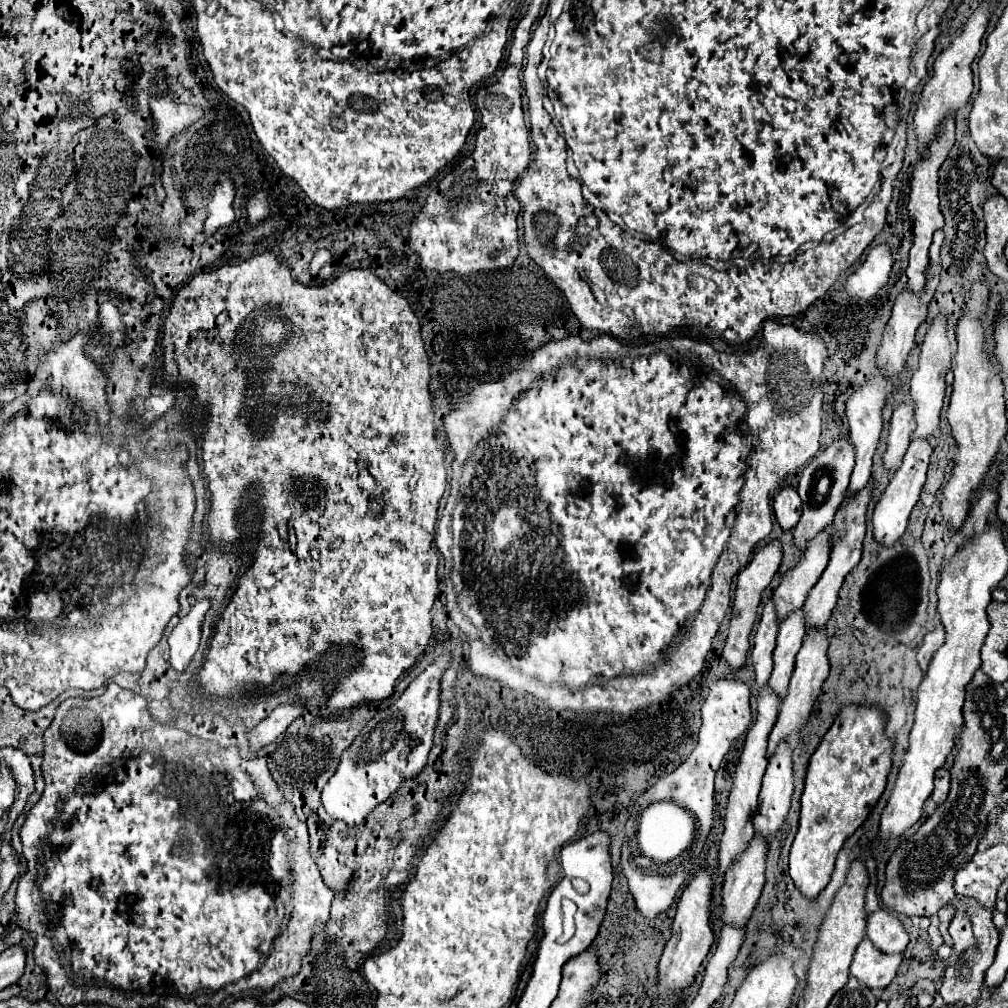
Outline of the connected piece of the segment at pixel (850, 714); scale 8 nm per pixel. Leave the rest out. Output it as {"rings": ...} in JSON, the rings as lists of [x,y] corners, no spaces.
{"rings":[[[844,707],[810,757],[800,799],[800,827],[790,851],[790,877],[810,901],[830,883],[838,851],[884,793],[892,755],[892,741],[884,735],[884,729],[886,719],[880,709]]]}

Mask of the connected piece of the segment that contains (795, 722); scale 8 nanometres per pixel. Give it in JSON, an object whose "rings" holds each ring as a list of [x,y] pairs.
{"rings":[[[824,629],[808,631],[808,635],[804,637],[804,643],[802,643],[802,649],[800,649],[798,655],[796,655],[796,669],[794,669],[794,675],[792,675],[792,679],[790,679],[788,695],[786,695],[786,699],[782,701],[780,713],[778,713],[778,719],[776,719],[776,725],[774,725],[774,729],[770,731],[770,735],[768,735],[768,749],[766,749],[766,757],[768,757],[768,759],[774,755],[776,747],[778,747],[782,741],[788,741],[794,733],[802,731],[802,727],[806,725],[808,715],[810,715],[810,711],[812,711],[812,705],[814,705],[816,697],[822,693],[822,681],[828,677],[828,671],[830,671],[826,651],[828,651],[826,631],[824,631]]]}

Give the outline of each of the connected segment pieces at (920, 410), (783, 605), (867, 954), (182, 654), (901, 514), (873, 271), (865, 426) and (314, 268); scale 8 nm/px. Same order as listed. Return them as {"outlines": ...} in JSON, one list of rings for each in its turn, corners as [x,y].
{"outlines":[[[[938,317],[924,337],[922,351],[920,351],[920,367],[910,381],[910,401],[914,405],[914,419],[918,423],[916,431],[912,433],[912,439],[930,439],[938,435],[940,431],[940,409],[942,409],[942,401],[946,393],[944,377],[950,369],[950,357],[952,353],[950,353],[950,343],[946,337],[946,319]]],[[[822,531],[816,541],[810,543],[810,549],[802,553],[800,563],[786,573],[780,587],[774,589],[774,609],[778,623],[782,623],[794,609],[800,609],[806,601],[808,591],[818,583],[820,575],[828,565],[830,551],[826,549],[826,531]]],[[[864,937],[854,953],[854,961],[850,965],[850,973],[858,977],[866,987],[874,991],[882,991],[894,979],[898,967],[902,963],[902,955],[882,953],[874,947],[874,943]]],[[[202,599],[198,601],[186,617],[180,619],[180,623],[174,627],[174,631],[168,637],[170,645],[170,665],[178,671],[184,671],[190,659],[194,657],[198,643],[200,643],[200,625],[210,609],[210,601]]],[[[912,441],[908,445],[908,451],[906,451],[906,455],[902,459],[900,469],[894,473],[894,477],[890,479],[890,485],[884,489],[878,503],[874,505],[874,515],[872,515],[872,527],[874,529],[872,531],[874,531],[874,539],[880,545],[890,547],[904,535],[906,525],[908,525],[908,517],[910,517],[916,501],[920,499],[920,491],[922,491],[924,481],[926,481],[930,453],[932,453],[930,441]]],[[[878,245],[870,249],[864,263],[852,275],[848,275],[844,283],[848,299],[852,301],[872,299],[878,293],[878,289],[886,285],[892,271],[892,263],[894,259],[888,245]]],[[[872,377],[860,389],[854,391],[854,395],[850,397],[850,401],[846,405],[846,417],[848,417],[848,423],[850,423],[850,441],[852,441],[854,453],[856,453],[856,465],[854,465],[854,471],[852,471],[852,477],[850,477],[846,497],[850,493],[864,489],[866,483],[870,481],[872,457],[874,457],[874,449],[876,449],[876,443],[880,439],[880,431],[882,431],[882,407],[886,403],[888,385],[890,385],[890,381],[886,381],[884,377]]],[[[318,249],[318,251],[314,251],[312,261],[310,261],[309,264],[309,272],[312,275],[317,275],[318,270],[326,265],[326,261],[334,261],[334,255],[332,255],[332,253],[328,253],[326,249]]]]}

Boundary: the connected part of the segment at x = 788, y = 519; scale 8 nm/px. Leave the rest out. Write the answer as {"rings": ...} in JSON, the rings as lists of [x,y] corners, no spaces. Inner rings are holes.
{"rings":[[[784,487],[774,499],[774,513],[776,513],[778,525],[784,531],[794,529],[802,515],[802,503],[800,503],[798,491],[792,487]]]}

